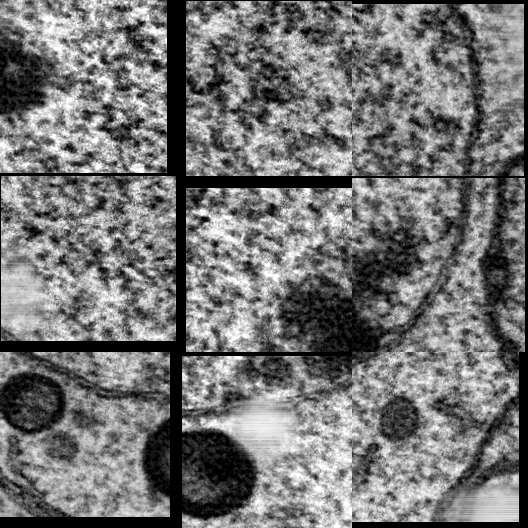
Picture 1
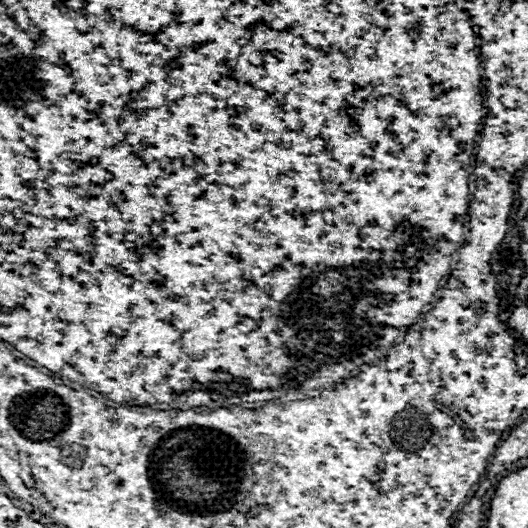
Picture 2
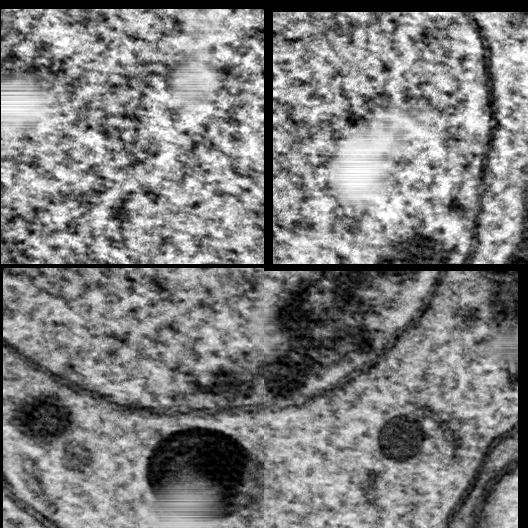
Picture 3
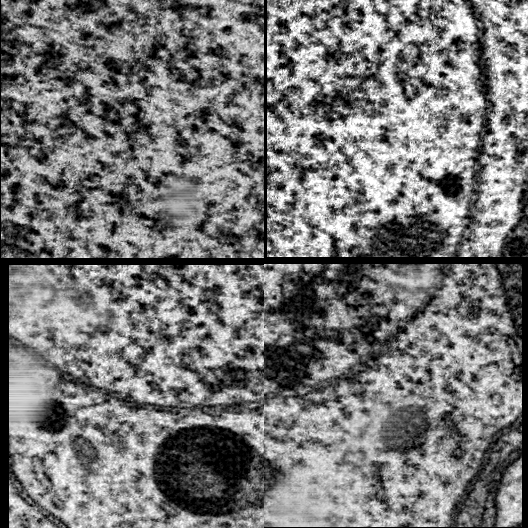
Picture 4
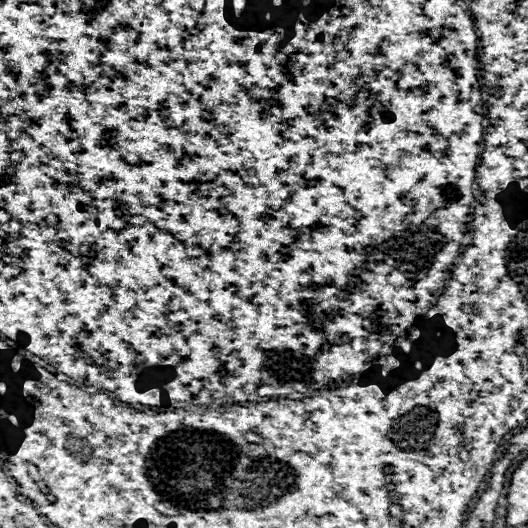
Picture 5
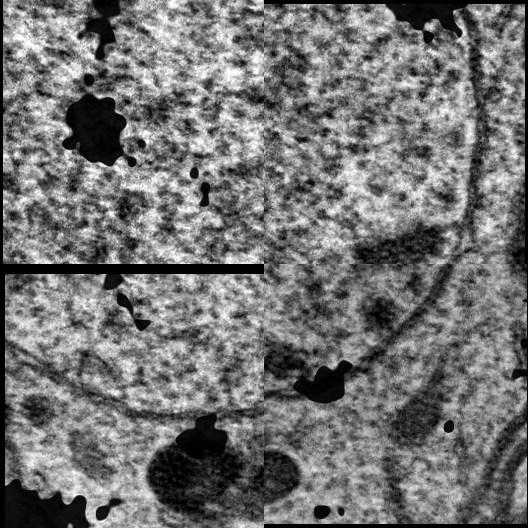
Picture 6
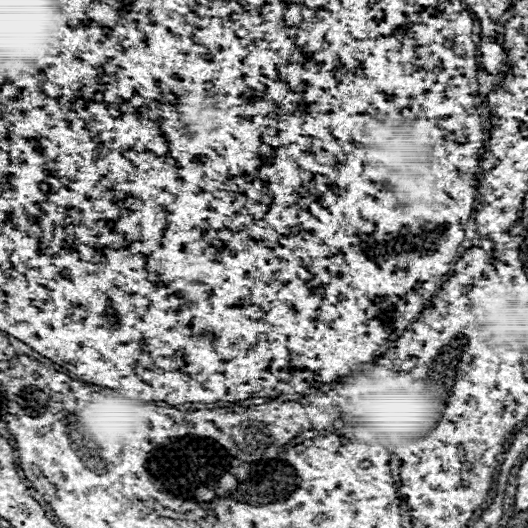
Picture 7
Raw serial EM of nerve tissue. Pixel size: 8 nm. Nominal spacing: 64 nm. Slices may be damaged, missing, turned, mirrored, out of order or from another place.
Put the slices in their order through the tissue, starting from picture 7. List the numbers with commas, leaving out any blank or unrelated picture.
7, 6, 5, 4, 3, 2, 1

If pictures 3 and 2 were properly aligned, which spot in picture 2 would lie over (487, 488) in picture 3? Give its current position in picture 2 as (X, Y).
(497, 481)

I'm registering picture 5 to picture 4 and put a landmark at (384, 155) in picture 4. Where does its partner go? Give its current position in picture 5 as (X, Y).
(382, 163)

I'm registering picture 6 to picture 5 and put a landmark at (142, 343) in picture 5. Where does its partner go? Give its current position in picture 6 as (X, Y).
(147, 352)

